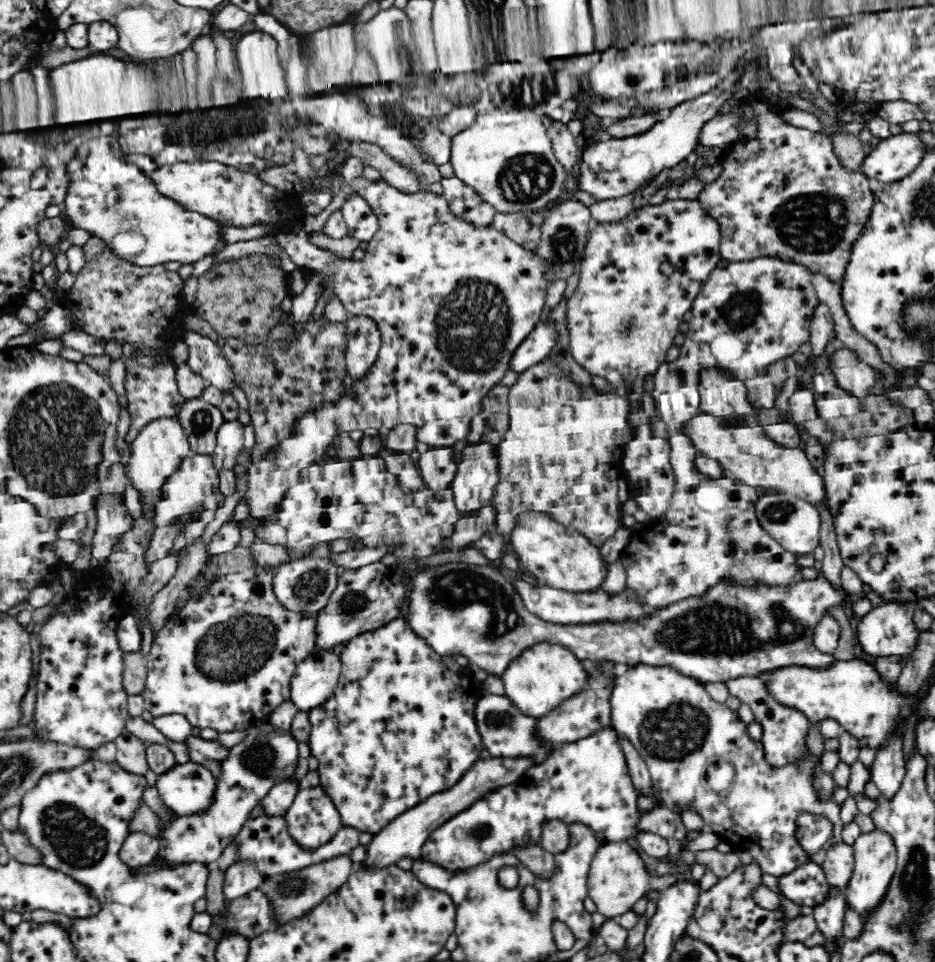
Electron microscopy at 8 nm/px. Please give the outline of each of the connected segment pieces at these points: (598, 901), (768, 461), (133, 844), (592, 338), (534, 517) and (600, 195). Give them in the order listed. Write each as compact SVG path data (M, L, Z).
M626 841L603 842L590 864L587 878L587 896L592 899L600 914L608 919L614 919L615 916L630 911L632 906L636 904L636 900L642 899L642 896L650 890L662 890L666 886L671 887L684 881L694 883L691 877L691 869L680 874L676 872L652 877L646 868L646 862L642 860L634 847L630 847Z
M700 413L688 420L683 433L690 438L700 454L717 460L722 465L726 478L748 486L796 495L812 503L818 511L828 507L825 482L820 468L813 466L802 449L782 448L770 440L761 425L750 427L737 424L727 427L722 425L721 419Z
M142 832L126 836L119 857L130 868L140 868L158 855L160 838Z
M667 200L659 206L644 206L630 212L626 218L619 222L604 222L598 223L592 220L589 226L589 236L585 245L584 256L579 266L578 285L567 302L567 323L569 328L569 343L572 357L582 368L586 369L592 376L600 376L610 385L609 390L612 392L624 395L630 403L630 414L628 414L628 427L630 430L637 426L650 425L657 418L661 419L659 412L655 407L654 397L650 391L646 391L644 387L647 376L654 376L660 366L664 366L666 354L674 345L674 338L678 332L678 326L682 324L684 314L691 310L692 303L696 294L700 292L703 284L710 278L712 270L718 266L721 261L720 256L720 225L716 219L711 218L700 207L699 202L695 200Z
M522 512L516 516L516 526L507 537L509 550L517 557L519 564L529 570L541 586L564 590L568 593L592 593L601 589L601 584L607 576L607 562L603 562L601 551L593 546L588 538L582 536L576 529L556 522L550 514L544 512Z
M714 89L710 94L677 103L661 120L644 134L627 138L612 138L608 142L587 145L580 165L579 190L594 196L595 200L610 200L636 194L662 170L673 168L686 159L699 144L704 124L715 118L730 94Z

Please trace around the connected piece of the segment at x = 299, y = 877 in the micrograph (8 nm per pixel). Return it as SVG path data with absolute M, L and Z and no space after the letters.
M342 854L342 856L298 869L296 872L288 871L264 878L259 887L261 892L269 898L271 906L275 910L277 924L282 925L292 918L304 916L308 910L312 910L316 904L320 904L324 898L327 898L328 894L336 892L346 882L355 865L350 854Z

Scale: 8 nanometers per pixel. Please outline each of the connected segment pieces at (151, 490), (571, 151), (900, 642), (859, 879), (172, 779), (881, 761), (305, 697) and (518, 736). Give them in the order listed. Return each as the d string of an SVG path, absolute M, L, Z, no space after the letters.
M178 417L154 419L144 426L131 442L130 458L125 464L127 479L138 491L140 503L152 504L155 510L157 502L161 499L161 488L165 480L179 469L181 460L190 454L190 443Z
M546 118L543 122L548 128L548 136L552 138L552 148L556 152L556 158L558 162L566 168L566 172L570 172L574 166L578 165L578 144L576 144L576 138L568 132L568 127L560 122L554 122L550 118Z
M888 602L876 605L872 610L861 619L858 619L858 640L866 654L871 654L872 656L892 656L892 654L899 654L902 656L902 663L904 654L912 652L916 648L916 642L918 642L918 633L915 623L913 622L915 610L917 606L912 602Z
M876 828L870 833L861 832L854 841L852 848L855 865L850 882L845 886L843 893L847 900L847 906L854 908L863 918L864 914L874 910L882 902L882 898L884 898L884 894L888 890L888 884L890 884L890 880L892 880L892 876L896 872L897 850L895 849L893 838L888 833Z
M176 762L170 770L158 774L154 786L162 802L181 817L198 814L210 806L216 779L204 764Z
M902 735L877 750L871 768L871 780L880 791L880 796L891 799L900 790L904 780L906 761L902 755Z
M315 648L291 676L291 701L300 711L324 704L334 693L340 673L340 657L333 650Z
M483 693L476 703L475 721L481 741L492 757L522 757L529 762L529 766L534 766L547 761L547 758L558 750L556 744L547 744L539 738L537 734L539 719L521 712L505 695L494 696L494 694Z

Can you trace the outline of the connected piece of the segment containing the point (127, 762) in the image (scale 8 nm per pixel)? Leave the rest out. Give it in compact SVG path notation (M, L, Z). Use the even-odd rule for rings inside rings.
M129 731L122 732L113 740L117 746L115 761L124 770L132 774L144 775L149 766L146 760L144 741L132 735Z

